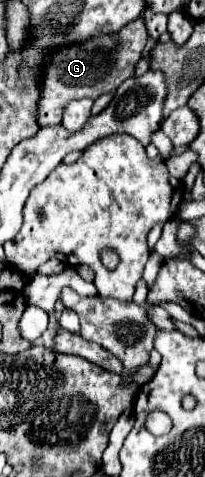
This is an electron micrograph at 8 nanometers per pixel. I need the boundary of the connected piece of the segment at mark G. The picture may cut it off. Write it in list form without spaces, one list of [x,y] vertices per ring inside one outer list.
[[[138,18],[120,30],[118,34],[92,38],[82,46],[66,46],[46,60],[44,78],[42,78],[42,98],[38,102],[38,122],[40,126],[58,126],[62,122],[62,112],[70,100],[92,98],[96,100],[104,92],[116,90],[126,78],[134,74],[138,60],[142,58],[142,50],[146,46],[148,32],[144,20]]]

